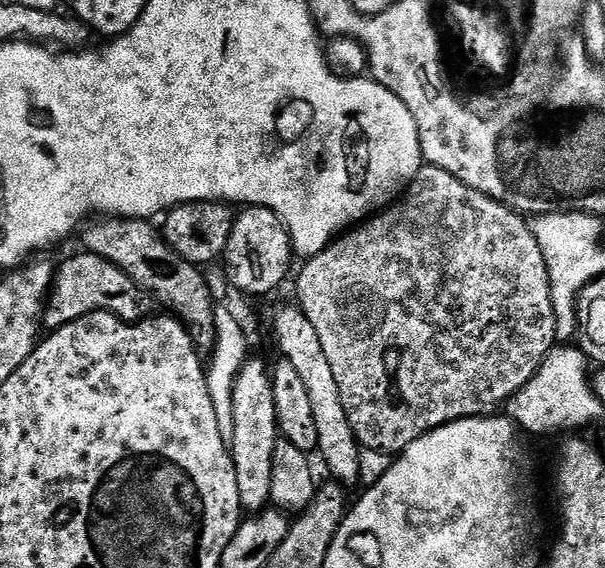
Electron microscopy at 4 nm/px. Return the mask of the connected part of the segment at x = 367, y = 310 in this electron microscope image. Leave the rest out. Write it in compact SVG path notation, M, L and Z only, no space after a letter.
M425 164L421 168L420 174L412 180L403 193L399 194L395 204L369 217L367 221L347 230L343 236L333 240L332 244L326 246L318 255L307 258L303 265L304 270L301 271L300 278L296 281L297 299L295 298L295 300L298 302L298 308L306 315L306 319L310 319L310 323L314 323L314 331L318 331L318 339L322 343L322 351L326 351L326 359L330 359L330 367L333 368L334 379L338 379L338 395L342 395L342 405L346 409L346 417L350 420L351 429L354 431L357 441L366 449L378 450L389 455L399 455L406 446L414 443L423 433L428 433L432 429L449 425L451 421L461 421L467 417L487 417L503 410L507 401L520 388L526 387L526 383L530 383L530 379L542 367L547 353L557 344L554 303L550 295L550 275L546 271L546 259L542 259L542 247L538 247L538 239L534 239L532 234L531 224L516 210L508 209L502 202L495 201L493 197L487 197L470 187L466 187L466 183L454 179L454 175L450 175L450 171L442 171L430 164Z

